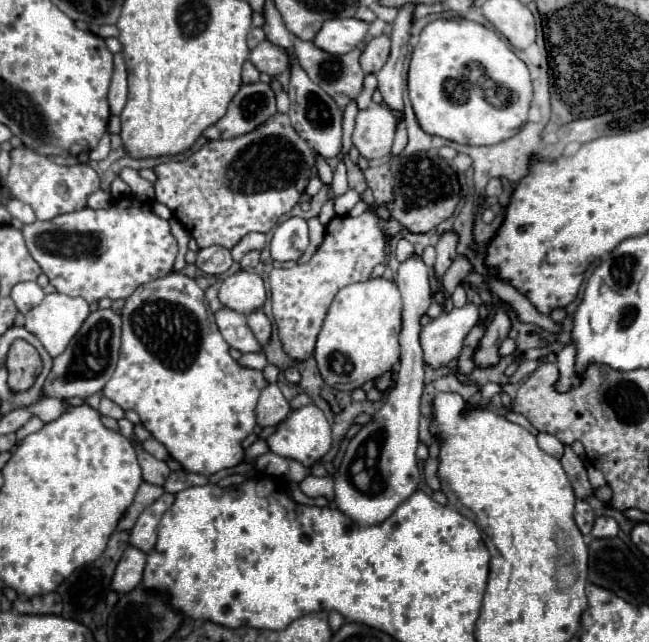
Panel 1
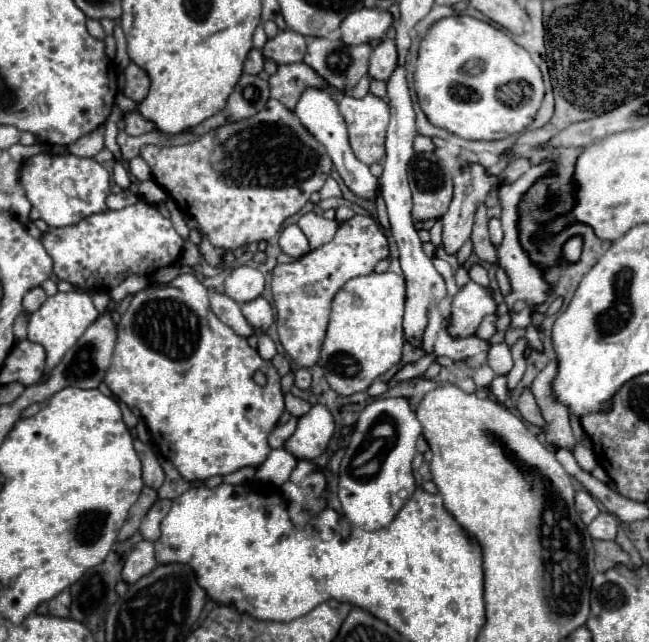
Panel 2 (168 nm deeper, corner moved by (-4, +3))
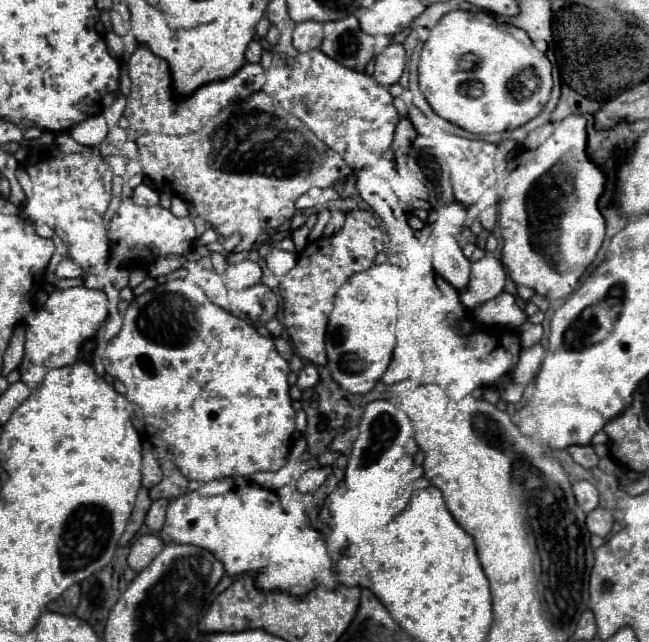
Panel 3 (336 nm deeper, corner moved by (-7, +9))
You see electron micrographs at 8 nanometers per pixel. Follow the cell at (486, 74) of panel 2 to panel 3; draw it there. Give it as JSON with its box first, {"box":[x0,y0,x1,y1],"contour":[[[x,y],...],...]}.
{"box":[418,10,552,134],"contour":[[[452,10],[442,16],[442,20],[432,28],[430,38],[422,46],[418,62],[418,80],[420,92],[438,116],[472,134],[488,134],[518,128],[542,112],[552,90],[550,70],[552,68],[546,54],[536,50],[528,34],[520,28],[512,24],[502,24],[484,10]]]}

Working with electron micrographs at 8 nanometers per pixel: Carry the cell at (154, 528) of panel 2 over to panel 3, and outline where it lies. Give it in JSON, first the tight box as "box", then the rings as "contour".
{"box":[146,498,168,532],"contour":[[[160,498],[160,500],[154,500],[148,514],[146,514],[146,526],[152,530],[152,532],[158,532],[164,524],[164,512],[166,512],[166,506],[168,506],[168,500]]]}

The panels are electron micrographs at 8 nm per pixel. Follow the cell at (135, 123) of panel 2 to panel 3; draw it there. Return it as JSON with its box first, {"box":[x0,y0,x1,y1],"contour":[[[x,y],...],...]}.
{"box":[124,48,266,134],"contour":[[[138,48],[130,60],[128,60],[128,76],[132,80],[132,92],[126,100],[126,110],[124,116],[128,118],[128,124],[134,132],[162,132],[162,134],[190,134],[200,130],[210,118],[214,118],[220,110],[230,106],[232,102],[244,102],[256,92],[262,90],[266,84],[266,76],[260,64],[250,64],[246,62],[234,76],[222,80],[222,82],[212,82],[202,88],[198,88],[192,96],[184,100],[172,100],[170,92],[170,74],[168,74],[168,64],[154,56],[148,48]]]}

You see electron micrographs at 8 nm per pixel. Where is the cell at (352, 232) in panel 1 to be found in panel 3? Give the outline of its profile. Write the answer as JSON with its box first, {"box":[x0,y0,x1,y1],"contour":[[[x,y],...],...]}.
{"box":[280,210,384,366],"contour":[[[352,210],[346,214],[344,226],[330,238],[322,236],[310,242],[296,260],[296,266],[280,276],[280,296],[284,300],[284,328],[304,360],[322,366],[326,364],[326,326],[334,306],[338,288],[356,272],[362,272],[374,264],[376,254],[384,250],[384,234],[368,210]]]}

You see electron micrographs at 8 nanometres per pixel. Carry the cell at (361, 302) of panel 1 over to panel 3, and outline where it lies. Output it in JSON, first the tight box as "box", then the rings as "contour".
{"box":[326,262,402,394],"contour":[[[390,262],[374,264],[364,272],[350,276],[336,294],[334,310],[330,314],[326,332],[328,370],[332,378],[352,394],[364,394],[388,370],[396,348],[396,322],[398,322],[398,288],[402,270]]]}

